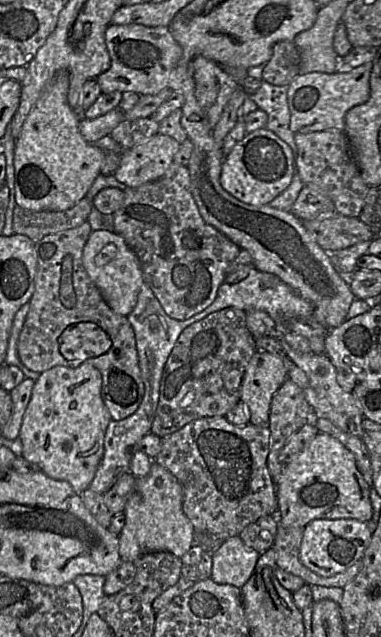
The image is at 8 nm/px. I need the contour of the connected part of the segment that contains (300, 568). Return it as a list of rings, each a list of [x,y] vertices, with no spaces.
[[[278,526],[278,532],[273,548],[276,552],[277,568],[302,578],[307,585],[343,588],[359,573],[361,564],[357,563],[342,573],[334,576],[320,576],[306,566],[299,558],[303,538],[303,528],[285,528]]]

